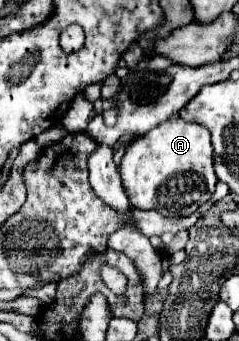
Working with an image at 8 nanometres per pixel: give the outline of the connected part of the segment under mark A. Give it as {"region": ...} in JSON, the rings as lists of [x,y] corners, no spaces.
{"region":[[[180,116],[168,118],[160,126],[152,128],[150,132],[138,136],[132,140],[126,148],[126,154],[120,162],[120,176],[126,188],[126,194],[130,198],[130,204],[138,210],[158,210],[162,216],[188,216],[198,210],[204,202],[210,200],[216,186],[216,174],[212,168],[212,144],[208,130],[194,122],[184,122]]]}

